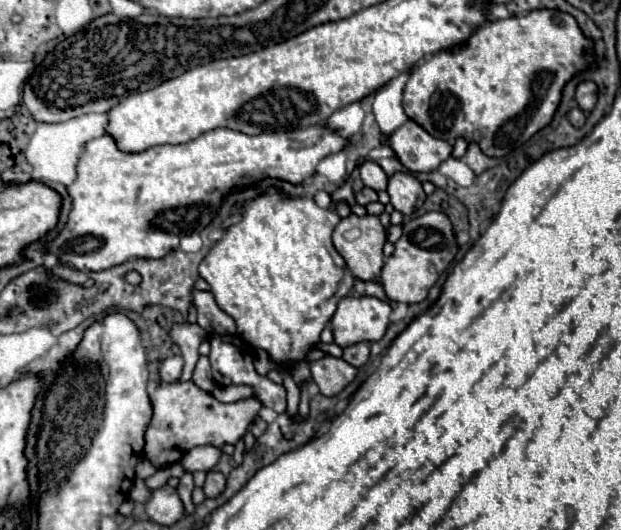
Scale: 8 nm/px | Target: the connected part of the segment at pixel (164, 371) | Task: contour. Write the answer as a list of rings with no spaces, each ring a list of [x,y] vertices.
[[[170,356],[170,358],[162,360],[160,362],[160,378],[162,378],[162,382],[178,382],[180,374],[182,374],[182,366],[184,366],[182,356]]]

